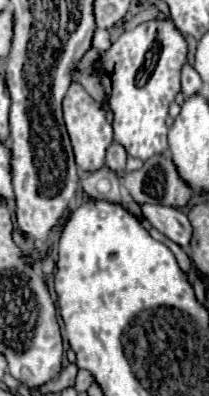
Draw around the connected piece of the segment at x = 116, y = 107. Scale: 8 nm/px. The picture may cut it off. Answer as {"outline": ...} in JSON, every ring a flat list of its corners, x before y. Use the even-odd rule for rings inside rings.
{"outline":[[170,18,150,20,126,30,100,56,100,84,106,92,106,108,112,112,114,142,122,144,128,156,148,160,156,154,166,154,166,116,168,106,180,92,180,70,186,64,188,44,182,32]]}

